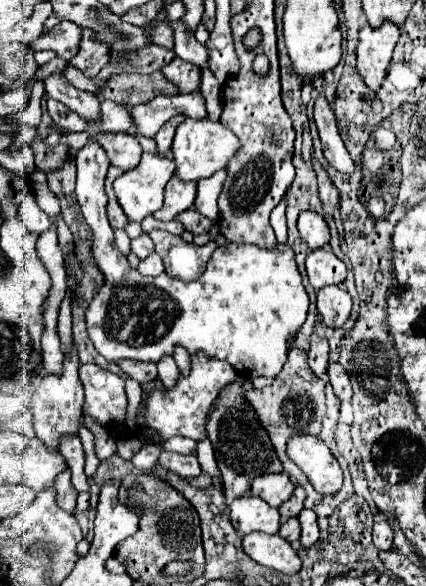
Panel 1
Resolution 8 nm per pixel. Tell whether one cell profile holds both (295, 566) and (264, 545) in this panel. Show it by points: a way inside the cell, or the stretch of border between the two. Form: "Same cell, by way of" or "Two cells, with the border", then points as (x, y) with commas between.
Same cell, by way of (289, 567)

